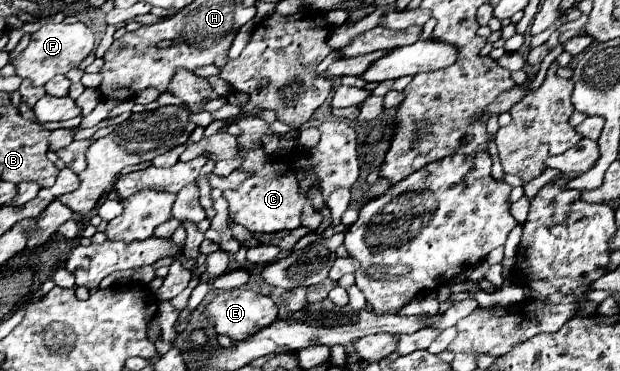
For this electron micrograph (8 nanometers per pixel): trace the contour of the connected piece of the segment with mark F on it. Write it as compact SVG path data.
M44 23L36 33L30 37L30 45L16 57L16 73L22 79L30 79L32 85L46 85L54 75L66 75L70 69L78 67L82 59L86 59L94 49L94 33L84 23Z

